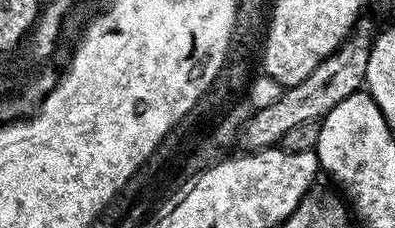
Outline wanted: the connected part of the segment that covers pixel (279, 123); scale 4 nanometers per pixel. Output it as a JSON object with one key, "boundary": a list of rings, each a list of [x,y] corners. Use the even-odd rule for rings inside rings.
{"boundary":[[[356,27],[336,52],[329,54],[329,58],[325,58],[315,67],[309,78],[286,89],[281,98],[277,98],[277,102],[252,111],[249,122],[243,127],[241,144],[244,149],[258,150],[278,145],[292,126],[310,120],[322,121],[323,117],[329,114],[329,110],[337,106],[337,102],[345,102],[349,94],[364,87],[365,66],[369,62],[373,32],[363,27]]]}

